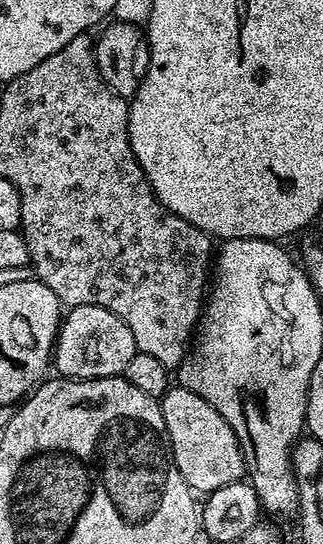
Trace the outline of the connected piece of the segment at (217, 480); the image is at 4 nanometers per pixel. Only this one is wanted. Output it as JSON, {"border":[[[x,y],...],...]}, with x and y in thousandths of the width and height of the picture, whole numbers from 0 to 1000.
{"border":[[[545,706],[508,722],[492,743],[502,772],[514,772],[539,853],[551,868],[563,868],[563,882],[576,882],[582,895],[610,910],[641,912],[759,877],[755,835],[712,779],[700,779],[681,759],[625,735],[625,728]]]}

